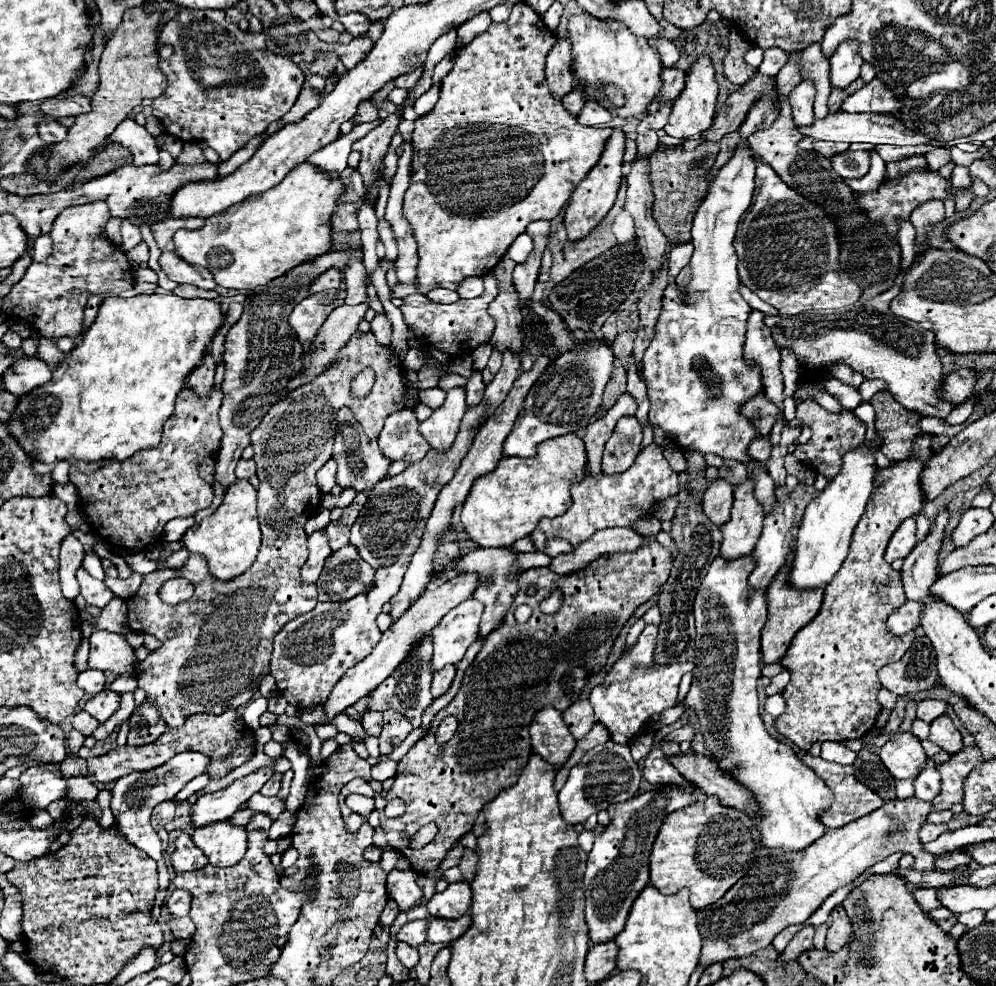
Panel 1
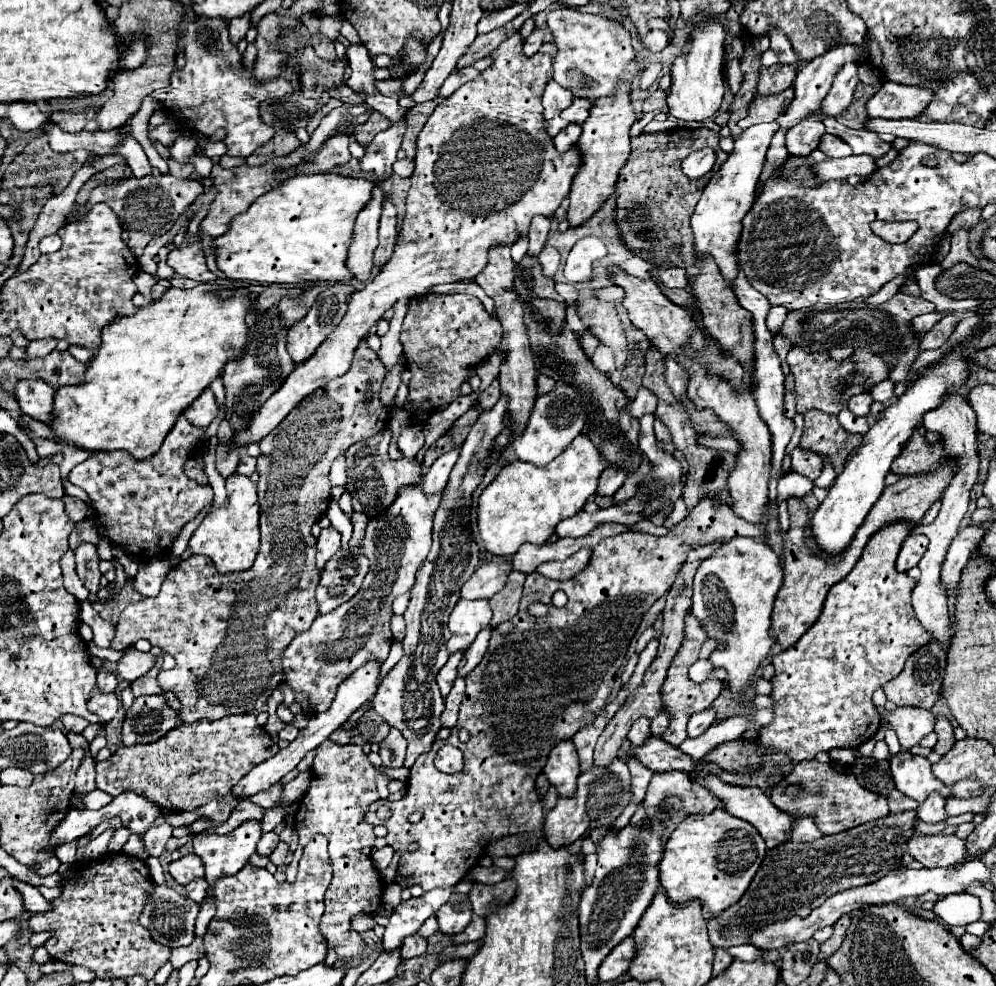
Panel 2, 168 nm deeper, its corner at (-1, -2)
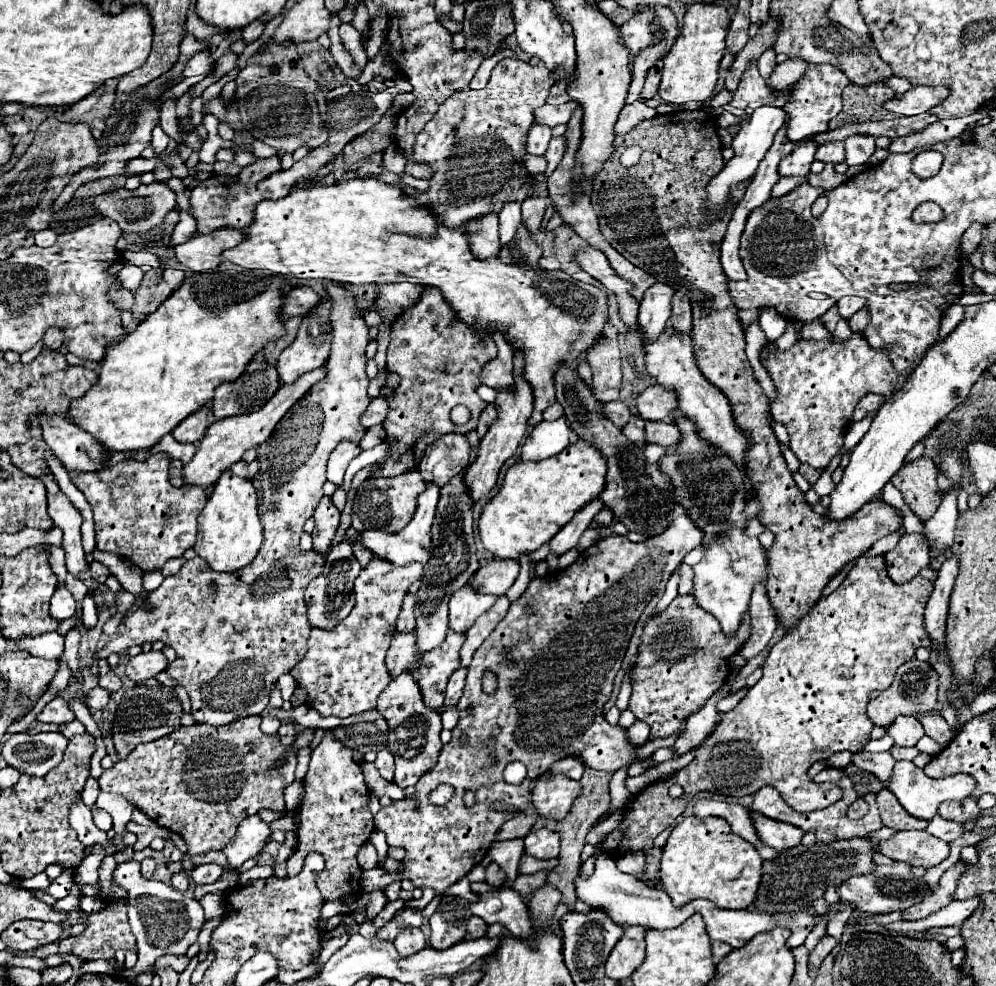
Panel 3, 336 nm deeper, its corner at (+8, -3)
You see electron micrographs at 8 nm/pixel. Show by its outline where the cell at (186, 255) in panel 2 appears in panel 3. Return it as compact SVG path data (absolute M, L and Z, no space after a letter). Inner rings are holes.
M214 230L212 234L204 234L204 236L198 236L198 238L192 238L192 240L184 242L184 244L178 244L176 246L176 258L184 266L188 266L190 270L194 270L194 272L212 270L212 268L216 268L222 262L222 252L226 248L238 246L244 238L246 238L246 232L244 230Z

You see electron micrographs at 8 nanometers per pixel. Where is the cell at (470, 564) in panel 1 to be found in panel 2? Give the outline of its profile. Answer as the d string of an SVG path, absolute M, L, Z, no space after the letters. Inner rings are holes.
M489 627L481 629L481 633L475 637L473 645L463 653L463 659L461 659L461 665L459 665L459 675L465 677L481 661L481 657L487 651L487 643L491 639L491 633L493 633L493 629L489 629Z

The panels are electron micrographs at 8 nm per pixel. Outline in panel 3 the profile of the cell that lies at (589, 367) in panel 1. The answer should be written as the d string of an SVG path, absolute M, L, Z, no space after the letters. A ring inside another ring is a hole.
M558 418L554 422L542 420L538 426L534 426L532 434L522 446L522 460L544 460L554 454L560 454L566 446L570 444L568 440L568 424L564 418Z

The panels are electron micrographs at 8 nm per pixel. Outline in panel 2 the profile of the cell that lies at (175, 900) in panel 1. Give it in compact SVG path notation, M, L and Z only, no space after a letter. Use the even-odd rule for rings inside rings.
M197 879L191 881L189 885L185 885L185 897L189 897L191 901L203 901L205 897L205 889L207 889L207 881L205 879Z

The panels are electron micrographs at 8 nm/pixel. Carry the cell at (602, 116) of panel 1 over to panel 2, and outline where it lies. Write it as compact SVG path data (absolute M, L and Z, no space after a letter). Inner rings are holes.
M573 99L573 105L561 113L563 119L567 121L585 121L589 117L589 109L593 103L589 99Z

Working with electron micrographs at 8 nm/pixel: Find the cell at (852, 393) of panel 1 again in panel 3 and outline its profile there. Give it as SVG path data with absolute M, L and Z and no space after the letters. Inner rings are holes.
M868 394L868 396L864 396L864 398L858 402L856 410L854 410L854 420L862 420L862 418L866 418L868 414L874 414L884 400L886 400L886 398L878 396L878 394Z

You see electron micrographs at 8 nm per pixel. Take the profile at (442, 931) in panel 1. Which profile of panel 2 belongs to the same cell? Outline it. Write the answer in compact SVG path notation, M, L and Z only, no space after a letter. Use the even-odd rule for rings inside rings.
M473 915L471 923L465 927L465 931L457 933L457 937L451 937L455 943L469 943L469 941L479 941L485 935L485 919Z

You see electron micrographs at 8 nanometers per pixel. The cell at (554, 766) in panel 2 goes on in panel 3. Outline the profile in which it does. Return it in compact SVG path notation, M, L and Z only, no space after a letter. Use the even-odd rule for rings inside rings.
M562 774L540 776L534 782L532 804L542 818L562 820L580 796L580 782L574 782Z

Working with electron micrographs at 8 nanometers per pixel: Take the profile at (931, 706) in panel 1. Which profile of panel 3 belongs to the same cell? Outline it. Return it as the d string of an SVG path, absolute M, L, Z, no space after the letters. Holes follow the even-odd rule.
M914 716L896 718L886 732L894 738L896 746L916 746L916 742L924 736L924 728Z

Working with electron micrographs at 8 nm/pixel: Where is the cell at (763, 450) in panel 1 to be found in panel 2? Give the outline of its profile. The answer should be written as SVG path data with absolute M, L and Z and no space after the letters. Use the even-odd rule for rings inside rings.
M697 437L697 441L699 441L701 445L711 447L711 449L729 451L729 453L733 453L733 455L737 455L737 453L739 453L739 447L741 447L735 439L723 439L723 437L719 437L719 439L715 439L715 437Z

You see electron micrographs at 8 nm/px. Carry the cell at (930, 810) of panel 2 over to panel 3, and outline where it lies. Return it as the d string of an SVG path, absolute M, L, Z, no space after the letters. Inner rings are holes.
M936 816L932 822L928 822L926 832L934 834L936 838L940 838L944 842L952 842L952 840L964 836L964 826L958 824L958 822L950 822L950 820L944 820L944 818Z

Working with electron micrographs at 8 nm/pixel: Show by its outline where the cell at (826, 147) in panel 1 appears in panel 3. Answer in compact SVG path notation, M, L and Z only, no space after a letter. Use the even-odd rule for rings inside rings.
M828 142L818 146L816 150L816 160L820 162L830 162L830 164L840 164L844 162L844 144L842 142Z

